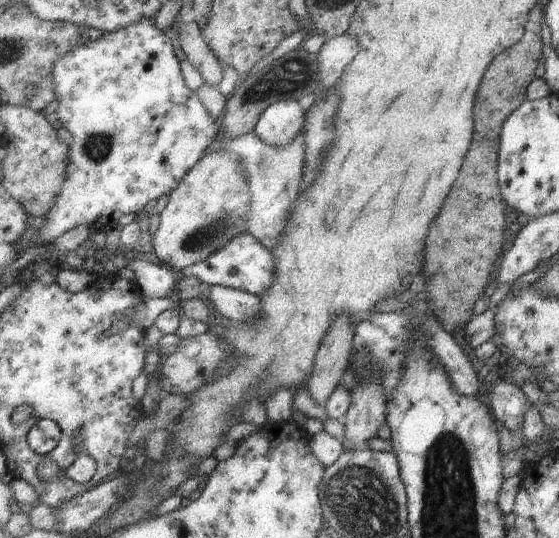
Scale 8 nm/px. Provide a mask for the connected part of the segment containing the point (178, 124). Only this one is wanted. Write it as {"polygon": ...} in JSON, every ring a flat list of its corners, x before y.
{"polygon":[[142,19,114,32,104,33,98,40,84,41,54,65,56,111,70,148,66,180,52,210,43,216,47,223,32,231,21,245,51,246,79,226,101,224,105,230,118,227,125,214,147,211,159,198,169,197,207,154,207,146,221,137,221,122,211,117,198,92,186,84,182,62,175,54,176,46,172,34,160,30,153,19]]}

